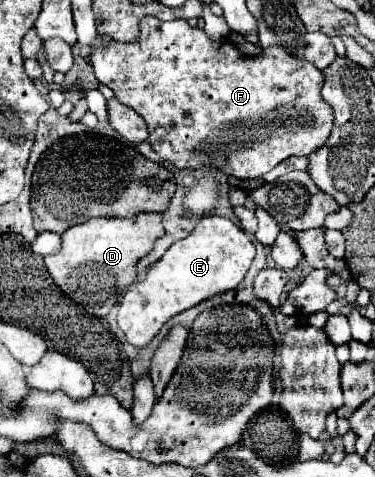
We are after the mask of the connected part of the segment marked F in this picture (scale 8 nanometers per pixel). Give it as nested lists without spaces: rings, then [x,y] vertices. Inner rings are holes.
[[[153,16],[139,20],[139,38],[135,42],[111,42],[93,46],[87,56],[95,78],[107,84],[115,98],[133,108],[147,124],[147,142],[175,168],[199,170],[203,166],[247,180],[261,178],[291,156],[309,156],[321,148],[333,128],[333,108],[321,98],[323,72],[307,60],[267,46],[257,56],[245,56],[229,38],[211,40],[201,28],[191,28],[187,20],[163,22]]]

